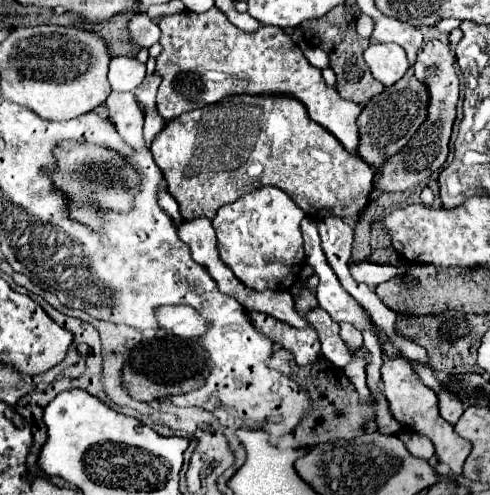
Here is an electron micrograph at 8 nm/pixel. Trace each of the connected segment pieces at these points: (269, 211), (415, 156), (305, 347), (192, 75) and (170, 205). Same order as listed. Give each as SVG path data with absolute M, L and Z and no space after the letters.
M261 186L217 212L213 228L217 232L219 256L245 286L257 292L289 290L297 282L305 264L299 228L303 218L303 210L283 190Z
M431 40L429 44L423 46L423 50L417 54L417 62L413 66L415 78L427 86L429 92L429 106L427 106L427 120L423 126L415 132L415 136L407 142L405 148L397 156L391 156L385 166L381 168L377 188L385 192L399 192L399 190L409 190L427 180L433 172L437 172L443 162L447 160L449 154L449 138L451 138L451 128L455 122L455 106L459 100L459 80L455 72L455 58L449 52L449 46Z
M249 312L249 320L263 336L267 338L271 336L271 340L279 348L285 348L287 352L291 352L297 366L305 366L317 360L317 356L321 356L319 338L311 328L297 330L293 326L283 324L281 320L271 320L269 316L259 314L259 312Z
M215 6L203 14L191 10L165 14L159 20L159 28L159 44L163 50L155 58L155 72L161 76L157 110L165 120L173 120L183 112L203 108L211 102L219 102L229 94L285 92L301 100L307 106L311 120L337 136L349 152L357 150L359 136L355 120L361 106L343 100L335 88L329 88L321 70L307 62L299 46L283 28L265 26L257 32L241 32L237 26L229 24L229 18Z
M159 190L159 192L157 192L157 202L159 202L159 206L169 214L169 218L175 220L175 226L183 224L183 218L181 218L181 214L179 214L179 206L177 206L175 198L173 198L167 190Z

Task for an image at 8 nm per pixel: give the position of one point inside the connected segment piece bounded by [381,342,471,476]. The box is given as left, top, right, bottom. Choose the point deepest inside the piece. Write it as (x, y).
(413, 405)

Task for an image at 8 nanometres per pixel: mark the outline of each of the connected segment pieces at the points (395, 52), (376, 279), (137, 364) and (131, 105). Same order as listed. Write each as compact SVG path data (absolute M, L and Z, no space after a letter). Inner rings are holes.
M369 44L363 52L363 60L367 62L371 74L383 84L393 86L407 72L407 56L405 50L397 44Z
M367 261L349 266L351 276L360 283L377 286L407 272L407 268L393 265L379 265Z
M161 336L149 342L137 344L129 352L123 368L123 386L133 400L149 402L157 398L167 398L175 394L185 394L199 388L209 374L207 354L195 340L185 340L177 336Z
M111 92L105 104L109 110L109 120L117 128L119 136L137 152L145 148L143 110L139 108L135 96L131 92Z

